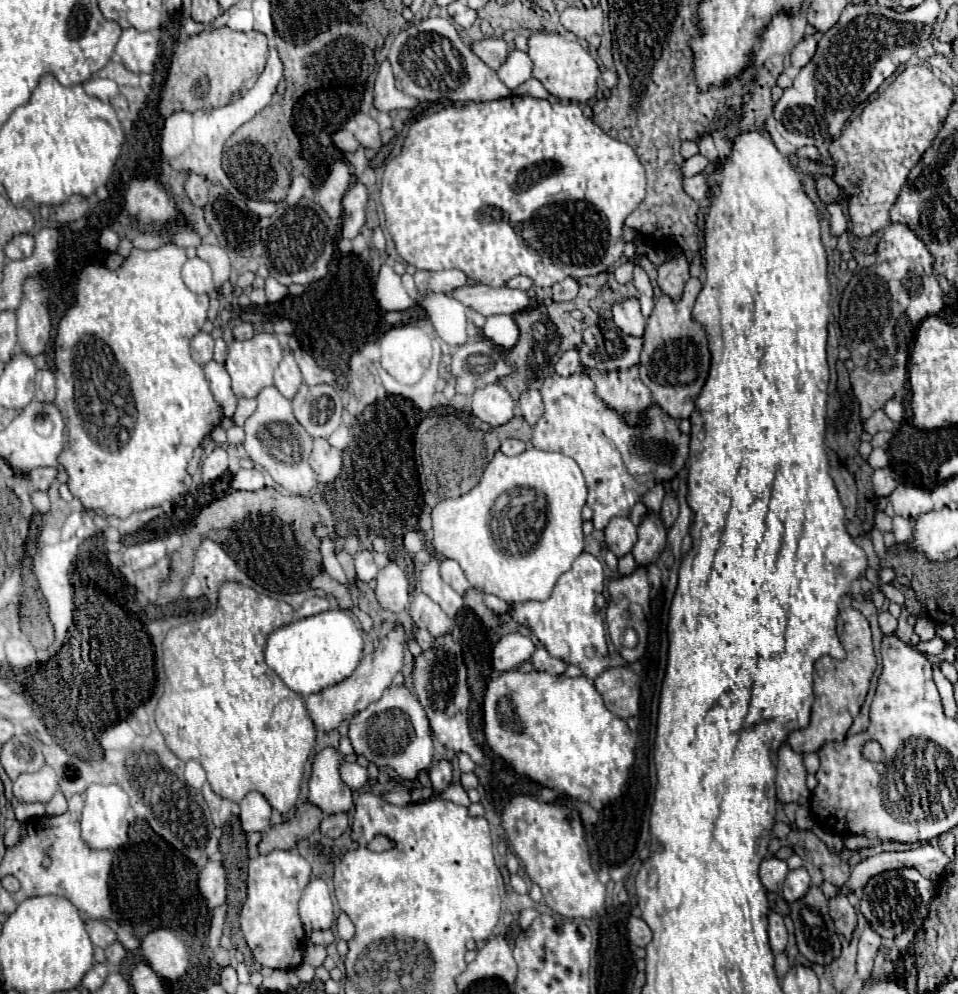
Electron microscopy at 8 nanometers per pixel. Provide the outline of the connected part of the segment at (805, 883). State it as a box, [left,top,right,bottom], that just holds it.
[783,868,811,902]

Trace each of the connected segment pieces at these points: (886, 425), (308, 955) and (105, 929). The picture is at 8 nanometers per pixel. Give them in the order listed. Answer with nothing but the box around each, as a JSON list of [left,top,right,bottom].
[[863,410,895,434],[303,944,327,968],[85,920,117,948]]

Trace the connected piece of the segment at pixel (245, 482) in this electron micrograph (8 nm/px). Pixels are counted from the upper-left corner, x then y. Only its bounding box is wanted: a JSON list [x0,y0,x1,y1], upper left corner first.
[231,470,265,490]

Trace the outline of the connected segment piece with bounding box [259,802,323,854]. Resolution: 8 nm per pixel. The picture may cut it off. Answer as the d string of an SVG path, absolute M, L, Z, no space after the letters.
M311 802L299 804L295 810L295 816L291 820L271 826L271 830L263 834L263 838L259 842L259 852L267 854L277 848L279 850L293 848L299 840L307 838L315 828L319 828L321 820L323 820L323 812L315 804L311 804Z

